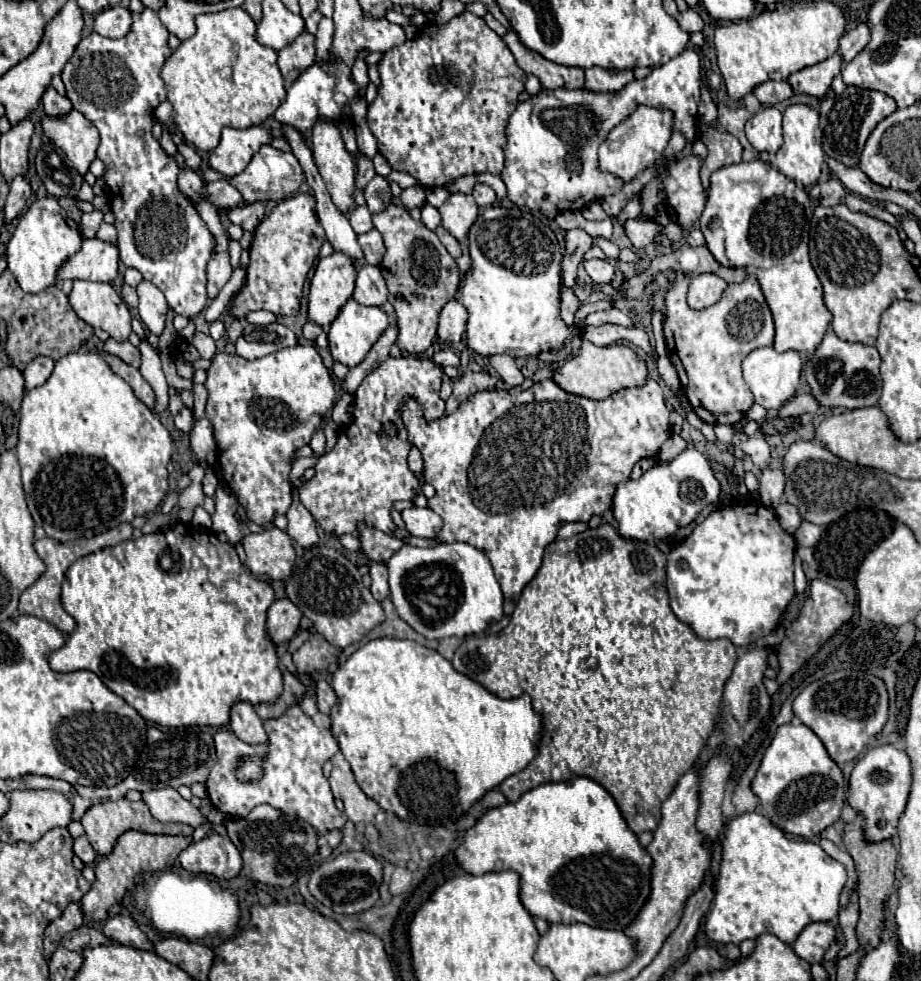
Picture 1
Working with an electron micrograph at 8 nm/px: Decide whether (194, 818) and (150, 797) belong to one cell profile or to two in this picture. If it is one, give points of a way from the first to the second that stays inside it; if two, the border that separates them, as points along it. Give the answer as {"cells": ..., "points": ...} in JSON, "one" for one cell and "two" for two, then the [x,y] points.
{"cells":"one","points":[[171,813]]}

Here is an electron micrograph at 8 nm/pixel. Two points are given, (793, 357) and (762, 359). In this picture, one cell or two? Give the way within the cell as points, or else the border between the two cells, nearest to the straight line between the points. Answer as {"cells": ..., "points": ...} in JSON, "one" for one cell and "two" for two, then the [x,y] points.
{"cells":"one","points":[[774,365]]}

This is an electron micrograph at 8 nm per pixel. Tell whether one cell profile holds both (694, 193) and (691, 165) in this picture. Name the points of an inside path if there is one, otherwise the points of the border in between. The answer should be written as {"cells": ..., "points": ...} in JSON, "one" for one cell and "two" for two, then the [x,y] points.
{"cells":"one","points":[[691,179]]}

